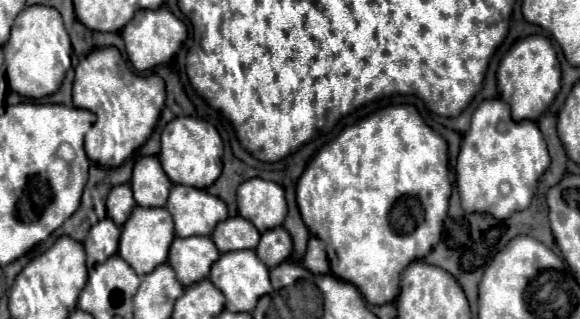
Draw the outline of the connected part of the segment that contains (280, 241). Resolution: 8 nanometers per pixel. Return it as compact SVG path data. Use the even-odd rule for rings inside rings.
M282 226L272 228L272 232L264 232L260 236L260 244L256 248L256 254L260 260L268 266L274 268L280 262L287 260L292 253L292 238Z

